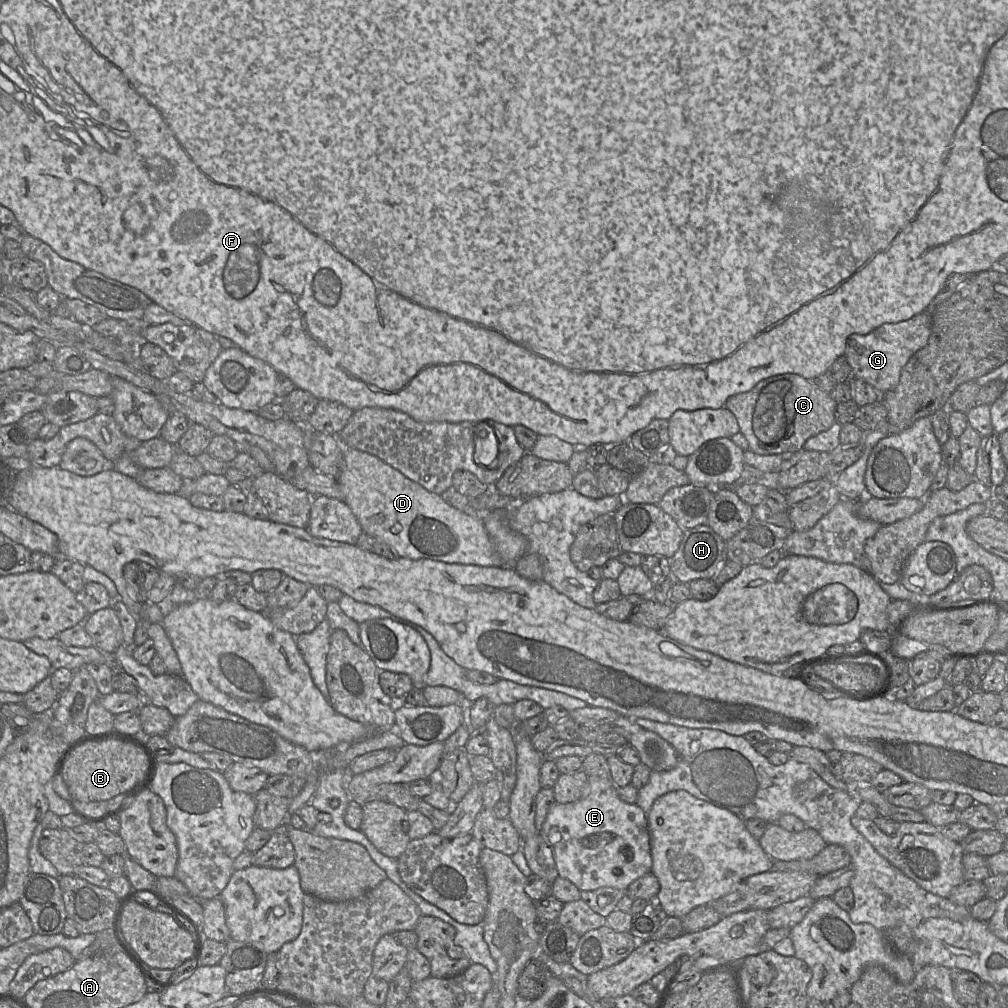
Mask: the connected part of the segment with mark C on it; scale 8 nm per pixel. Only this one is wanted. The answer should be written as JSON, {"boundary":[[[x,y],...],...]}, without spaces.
{"boundary":[[[794,373],[768,377],[751,390],[730,396],[724,404],[737,418],[740,432],[749,444],[748,450],[782,456],[798,452],[810,437],[828,430],[836,421],[836,406],[830,393]]]}

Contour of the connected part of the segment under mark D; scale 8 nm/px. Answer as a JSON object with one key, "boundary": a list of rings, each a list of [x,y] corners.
{"boundary":[[[344,448],[342,468],[336,480],[343,491],[344,502],[351,508],[363,531],[388,544],[398,557],[479,566],[503,566],[481,517],[472,517],[453,507],[440,494],[428,491],[380,458],[355,448]]]}

